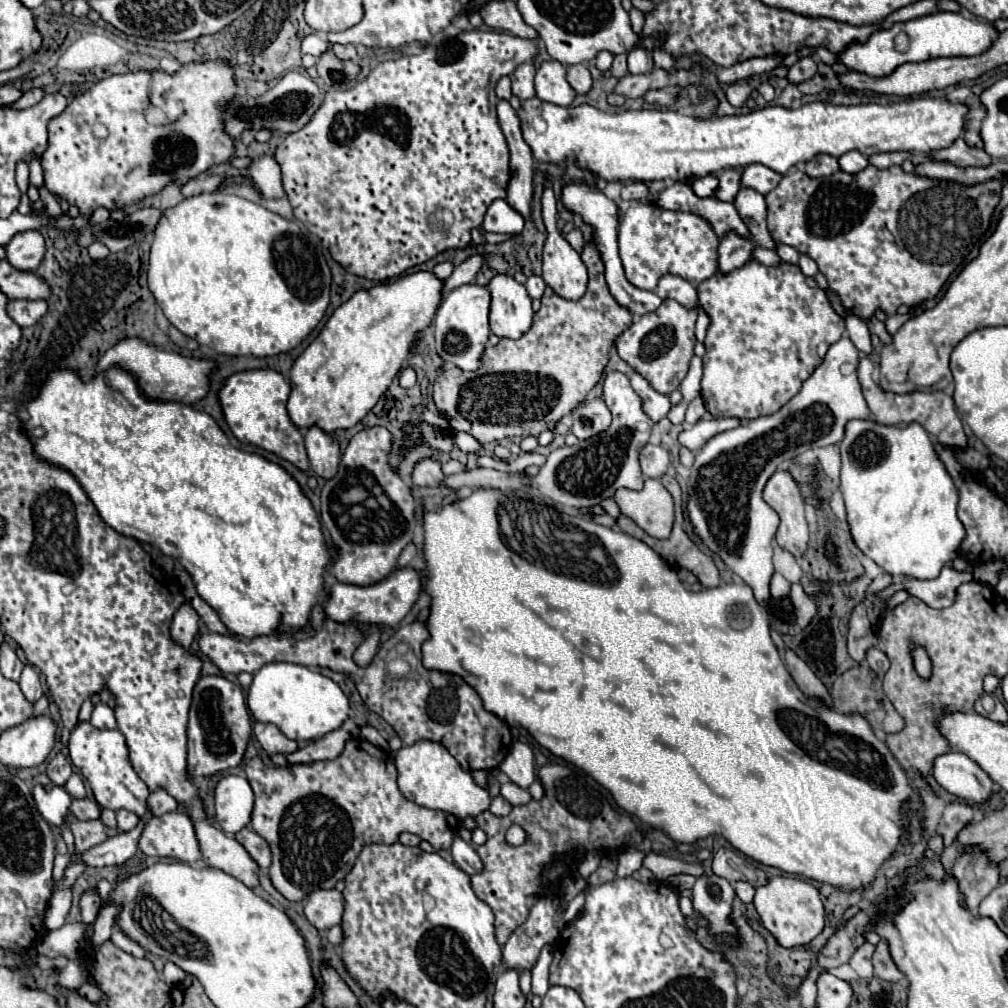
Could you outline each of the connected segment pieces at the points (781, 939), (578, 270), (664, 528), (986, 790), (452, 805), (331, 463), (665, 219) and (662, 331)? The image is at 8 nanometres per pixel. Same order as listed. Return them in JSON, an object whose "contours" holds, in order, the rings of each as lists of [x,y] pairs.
{"contours":[[[[771,876],[765,886],[759,886],[753,900],[763,926],[777,938],[777,942],[785,948],[793,948],[799,944],[809,944],[817,934],[821,934],[825,924],[825,908],[819,898],[819,892],[813,884],[797,878]]],[[[551,180],[545,182],[545,192],[543,192],[543,222],[549,232],[549,236],[545,240],[545,248],[543,248],[543,280],[559,296],[563,296],[567,300],[579,300],[587,288],[587,268],[585,268],[581,256],[569,246],[569,242],[557,230],[557,200],[553,196]]],[[[645,480],[643,490],[619,488],[615,492],[617,506],[625,516],[629,516],[639,528],[643,528],[653,538],[667,538],[673,526],[673,498],[661,484],[661,480]]],[[[949,750],[933,762],[933,778],[953,796],[969,804],[981,804],[993,794],[991,778],[963,752]]],[[[419,740],[413,746],[401,746],[393,754],[393,758],[397,766],[397,786],[401,794],[423,808],[449,812],[459,818],[475,818],[491,804],[491,796],[487,794],[487,790],[477,786],[471,772],[465,772],[459,762],[455,762],[455,758],[447,752],[447,748],[439,746],[439,742]]],[[[311,426],[305,430],[304,445],[309,454],[313,474],[333,478],[341,458],[337,436],[323,432],[319,426]]],[[[633,202],[621,216],[619,254],[625,276],[643,290],[655,290],[663,274],[679,274],[685,280],[703,282],[717,270],[719,238],[713,228],[697,214],[659,210],[649,202]]],[[[663,300],[663,304],[641,316],[635,324],[631,324],[619,338],[617,338],[617,352],[619,356],[643,378],[651,382],[651,386],[657,392],[671,394],[675,388],[679,388],[681,380],[687,374],[689,362],[693,358],[693,346],[695,346],[695,320],[697,320],[699,308],[687,310],[685,306],[679,306],[679,302]]]]}

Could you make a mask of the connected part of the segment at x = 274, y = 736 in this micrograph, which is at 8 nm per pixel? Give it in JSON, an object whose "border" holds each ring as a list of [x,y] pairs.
{"border":[[[255,722],[253,734],[267,754],[289,754],[297,750],[297,742],[289,740],[275,724]]]}

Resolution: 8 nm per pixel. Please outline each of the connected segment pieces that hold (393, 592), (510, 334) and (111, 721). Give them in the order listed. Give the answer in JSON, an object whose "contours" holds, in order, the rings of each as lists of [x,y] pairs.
{"contours":[[[[405,566],[393,570],[385,580],[375,582],[371,586],[355,586],[355,584],[333,584],[329,588],[329,600],[325,602],[325,612],[331,620],[337,622],[367,622],[375,626],[397,626],[405,614],[411,610],[421,592],[421,578],[415,568]]],[[[497,274],[487,284],[491,294],[489,326],[499,338],[521,338],[531,328],[531,298],[523,284],[507,274]]],[[[91,694],[89,700],[93,704],[93,712],[91,712],[91,720],[89,722],[93,726],[97,726],[97,728],[109,728],[109,730],[117,728],[115,714],[113,714],[113,710],[105,702],[101,702],[101,696],[99,694]]]]}

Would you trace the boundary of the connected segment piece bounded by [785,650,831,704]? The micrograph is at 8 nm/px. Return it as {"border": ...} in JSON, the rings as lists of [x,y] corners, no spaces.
{"border":[[[785,650],[785,664],[787,664],[787,670],[791,674],[791,678],[795,680],[795,684],[811,698],[819,696],[823,698],[827,704],[831,704],[831,696],[829,692],[825,690],[825,686],[821,684],[821,680],[811,672],[811,668],[793,652],[793,650]]]}

